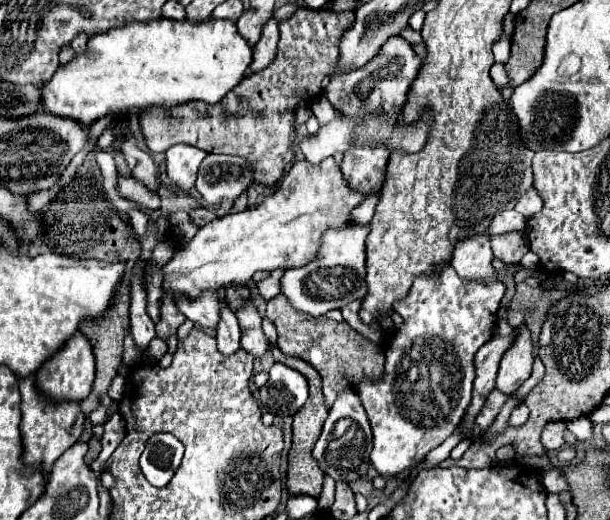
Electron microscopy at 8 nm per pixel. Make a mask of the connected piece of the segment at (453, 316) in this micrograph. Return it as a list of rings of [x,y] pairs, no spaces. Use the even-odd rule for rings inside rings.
[[[441,262],[435,270],[435,276],[417,276],[409,294],[403,300],[393,302],[393,312],[397,312],[403,322],[395,328],[385,348],[383,376],[379,380],[361,378],[357,384],[357,394],[361,398],[361,404],[365,406],[365,412],[369,414],[369,424],[373,428],[371,464],[381,476],[397,476],[423,462],[425,456],[447,436],[451,436],[453,430],[459,426],[471,402],[475,380],[475,352],[493,338],[497,308],[505,294],[505,286],[501,282],[469,282],[459,278],[451,262]],[[371,400],[381,402],[377,406],[371,406]]]

